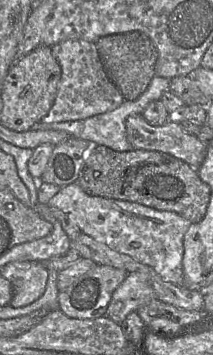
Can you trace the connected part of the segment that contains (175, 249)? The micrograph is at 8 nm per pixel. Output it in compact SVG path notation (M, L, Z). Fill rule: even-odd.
M76 182L62 187L47 206L66 213L81 233L153 268L163 280L184 285L183 239L191 225L189 220L175 212L156 210L135 202L88 195Z

